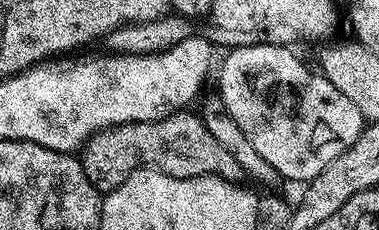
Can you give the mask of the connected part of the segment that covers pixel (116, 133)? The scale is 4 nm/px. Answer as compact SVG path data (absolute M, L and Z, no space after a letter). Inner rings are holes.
M187 109L157 122L131 122L98 132L83 147L82 161L86 176L101 195L118 188L118 184L122 184L122 180L126 180L126 176L135 170L157 170L175 178L214 176L233 184L245 177L238 160L234 160L234 156L230 156L230 152L226 152L226 148L222 148L222 144L218 144L210 132L206 132L199 113Z

